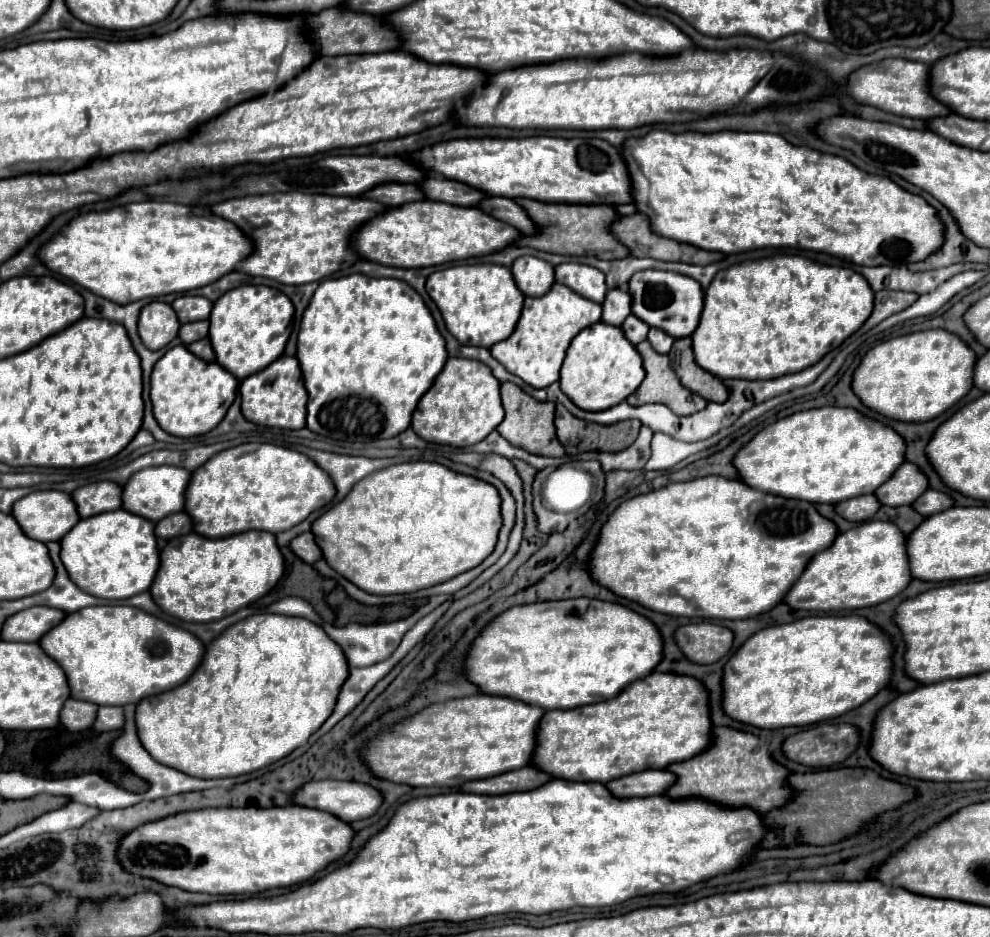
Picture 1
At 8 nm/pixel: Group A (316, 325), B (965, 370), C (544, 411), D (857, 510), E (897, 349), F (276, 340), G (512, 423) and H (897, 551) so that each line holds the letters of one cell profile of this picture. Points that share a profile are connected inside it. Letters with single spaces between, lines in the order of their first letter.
A
B E
C G
D
F
H

